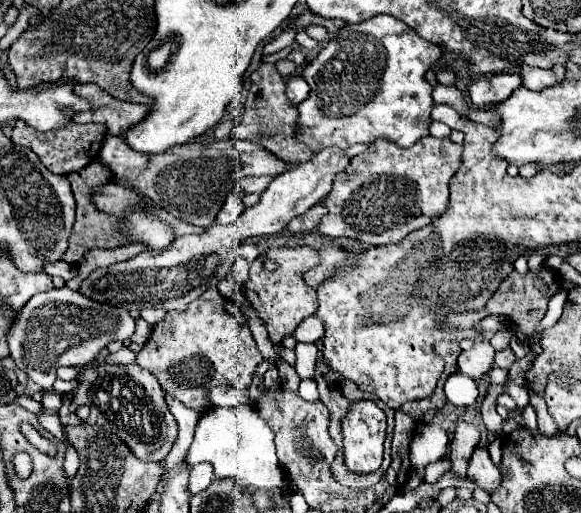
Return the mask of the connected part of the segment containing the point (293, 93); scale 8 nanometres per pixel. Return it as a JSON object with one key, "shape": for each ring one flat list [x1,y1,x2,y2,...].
{"shape":[[296,73,294,77,288,79,286,95,288,95,288,99,290,99,294,105,302,103,302,101,308,97,308,93,310,93,310,87,308,87,308,83,304,81,304,77,302,77,300,73]]}

